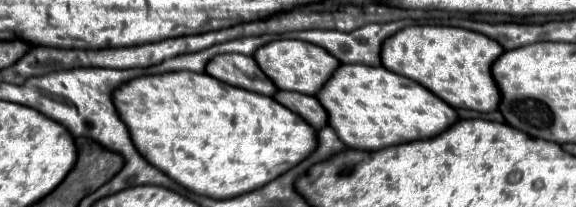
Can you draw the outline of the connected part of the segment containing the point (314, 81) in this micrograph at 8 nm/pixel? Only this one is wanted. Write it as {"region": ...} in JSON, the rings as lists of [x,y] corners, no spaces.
{"region":[[[274,40],[262,46],[254,54],[254,60],[280,90],[290,90],[290,92],[300,92],[310,96],[318,94],[322,86],[330,80],[330,74],[334,74],[336,68],[340,66],[338,58],[334,58],[332,54],[326,54],[326,50],[322,50],[320,46],[302,42],[302,40]]]}

